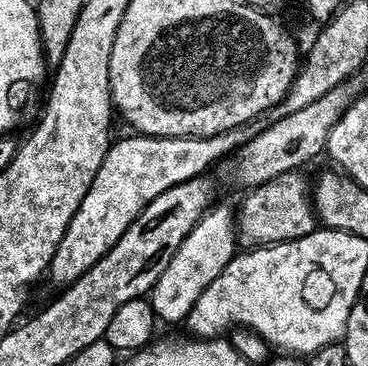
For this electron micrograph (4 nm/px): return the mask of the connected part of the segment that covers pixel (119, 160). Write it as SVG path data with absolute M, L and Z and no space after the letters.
M256 123L239 125L225 133L210 137L146 137L131 135L113 140L102 159L102 167L94 175L82 203L78 203L78 211L74 211L74 219L66 227L66 235L62 235L62 243L52 256L46 273L59 287L73 285L83 273L90 271L98 259L102 259L109 249L122 239L122 235L138 219L138 215L162 191L170 191L178 183L186 183L192 177L209 172L215 161L224 156L235 154L254 135L258 135L261 126Z

